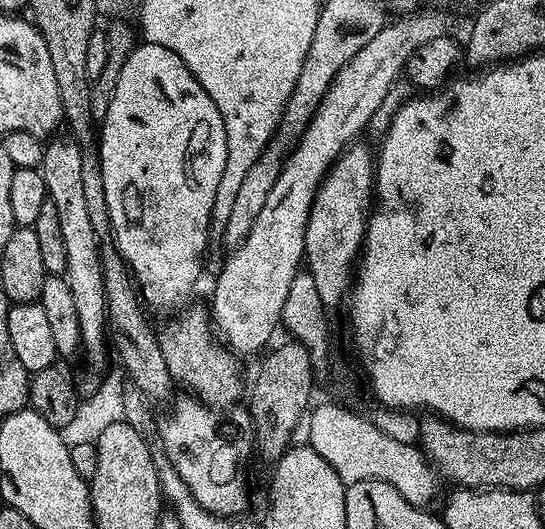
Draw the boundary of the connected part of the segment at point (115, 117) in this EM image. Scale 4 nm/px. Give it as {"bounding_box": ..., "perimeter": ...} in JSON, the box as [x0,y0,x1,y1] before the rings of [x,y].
{"bounding_box":[98,44,225,315],"perimeter":[[[136,44],[134,51],[125,59],[125,67],[121,67],[121,75],[117,79],[117,87],[113,87],[113,99],[109,103],[109,111],[101,123],[101,132],[98,134],[98,149],[100,157],[101,177],[104,180],[105,200],[108,204],[109,219],[111,220],[111,234],[114,237],[117,251],[123,257],[124,263],[133,274],[134,284],[141,294],[142,300],[148,305],[156,305],[166,315],[176,314],[188,304],[191,292],[199,281],[199,272],[203,269],[203,252],[207,249],[211,232],[211,212],[213,198],[217,195],[217,183],[221,183],[221,171],[225,171],[225,123],[222,122],[221,112],[209,99],[205,87],[197,83],[197,79],[185,67],[181,55],[169,51],[169,47]]]}

